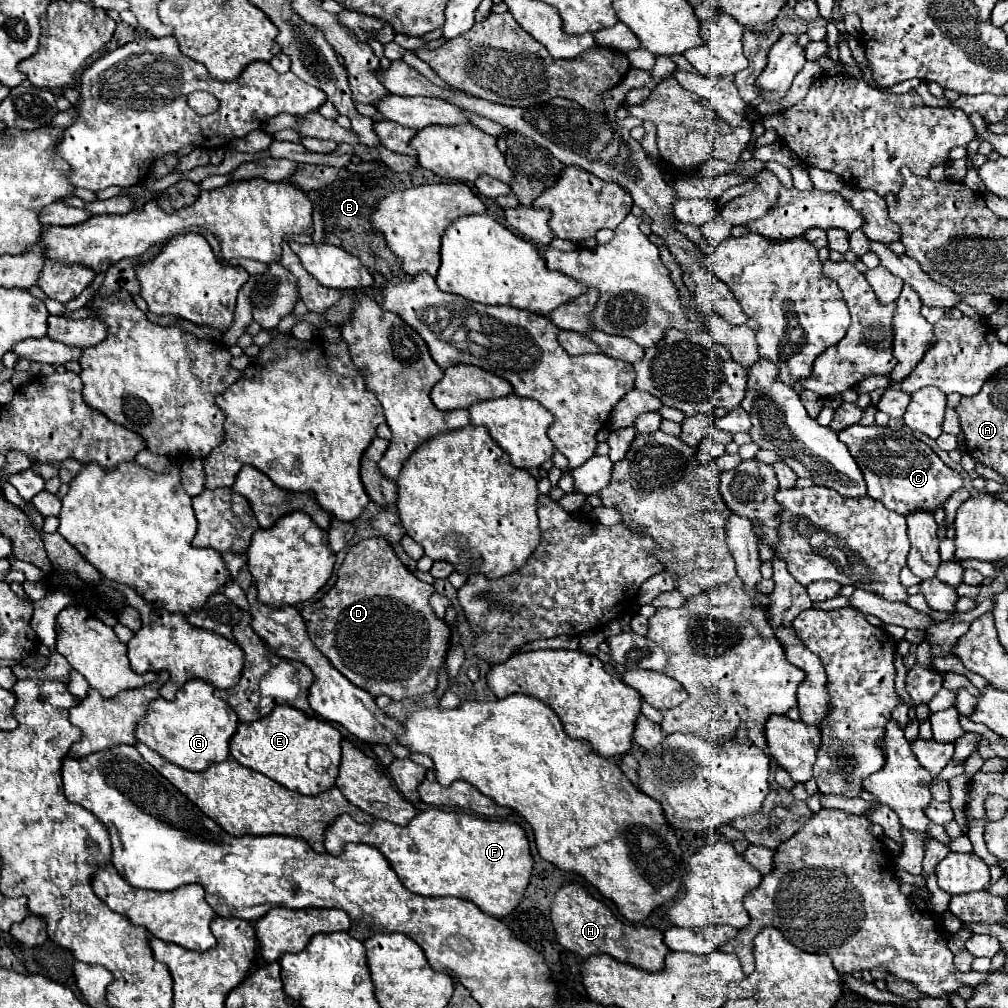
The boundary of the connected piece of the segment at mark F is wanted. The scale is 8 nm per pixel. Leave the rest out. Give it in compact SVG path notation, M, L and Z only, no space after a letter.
M428 809L428 811L418 813L404 827L394 825L390 821L382 821L382 819L360 825L350 815L340 815L328 827L324 847L330 855L340 855L344 851L346 843L366 843L366 845L372 845L378 851L382 851L382 855L388 859L390 867L396 871L398 879L402 881L402 885L408 891L412 891L416 895L428 895L428 897L454 895L454 897L476 903L484 913L498 917L498 919L510 915L518 907L518 903L530 883L532 867L534 867L534 861L530 855L530 845L528 845L524 829L520 825L508 823L508 821L490 821L490 819L482 819L482 817L460 813L460 811L454 813L454 811L442 811L442 809Z

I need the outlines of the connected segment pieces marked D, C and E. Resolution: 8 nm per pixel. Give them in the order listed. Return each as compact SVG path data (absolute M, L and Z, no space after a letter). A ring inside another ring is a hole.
M384 537L362 539L346 553L344 563L338 569L336 585L318 601L302 609L302 617L308 629L310 641L330 659L330 663L356 687L378 695L388 695L392 701L412 699L430 693L438 685L438 673L446 661L450 649L450 627L436 617L428 603L434 587L418 581L394 555L390 543Z
M850 425L838 433L838 439L856 459L866 481L868 497L884 503L886 509L904 517L912 513L912 509L928 509L934 513L938 507L944 507L954 491L964 487L960 473L942 463L942 459L912 433L892 431L880 425Z
M278 705L264 719L254 723L240 723L230 739L230 753L240 765L246 765L252 771L260 771L290 791L298 791L302 795L318 795L328 791L328 787L334 787L340 767L340 741L342 733L328 721L306 717L300 709L290 705ZM314 749L324 751L332 761L324 773L308 769L308 753Z

